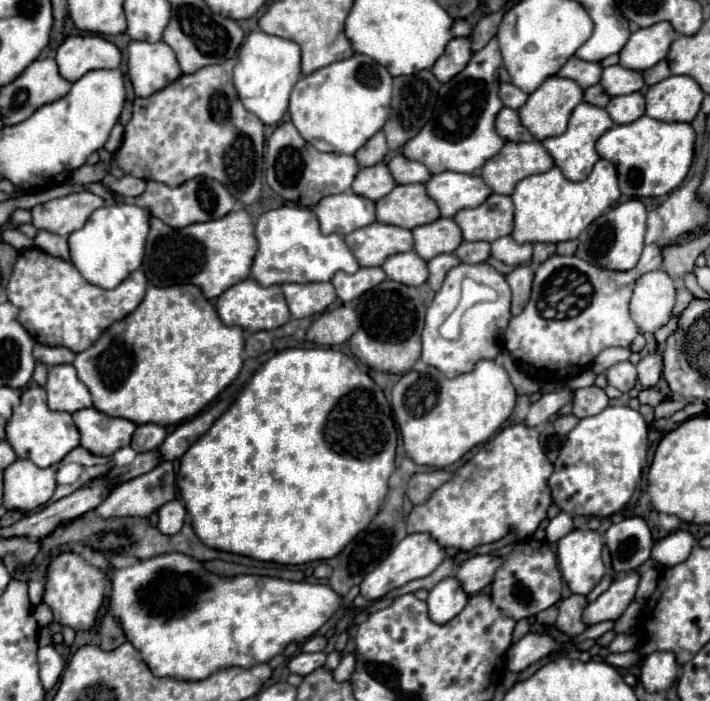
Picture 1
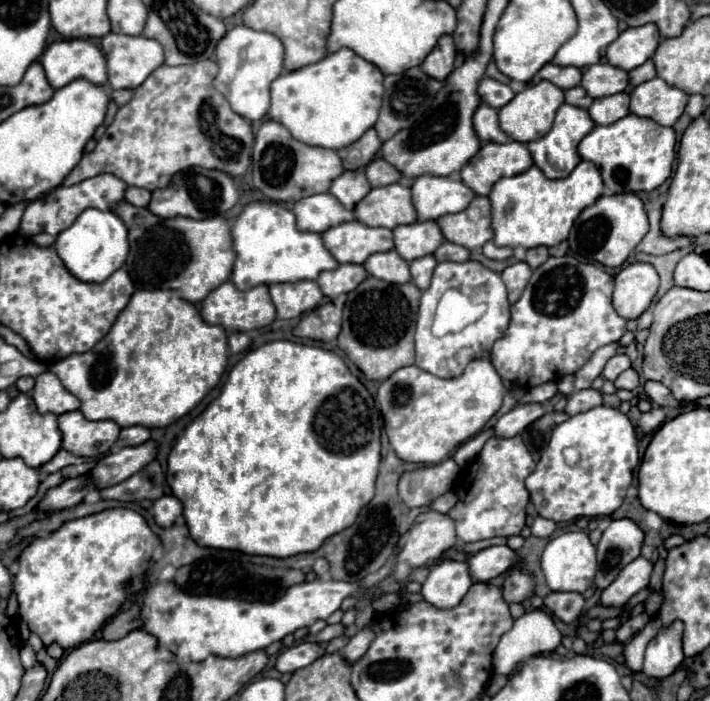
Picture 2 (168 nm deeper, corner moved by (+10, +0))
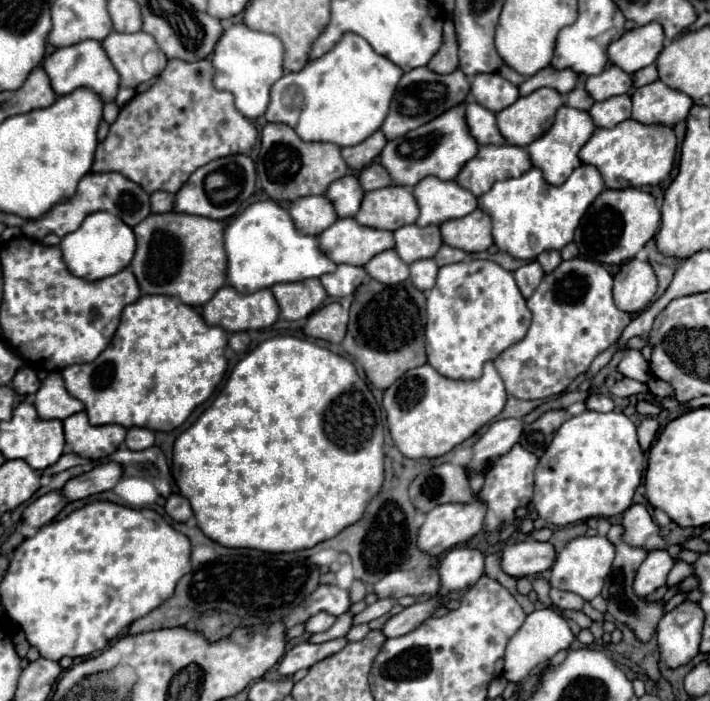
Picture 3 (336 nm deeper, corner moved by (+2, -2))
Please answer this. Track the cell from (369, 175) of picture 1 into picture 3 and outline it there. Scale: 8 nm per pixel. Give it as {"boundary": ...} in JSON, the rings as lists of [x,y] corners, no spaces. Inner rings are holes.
{"boundary":[[[346,175],[328,187],[326,197],[334,203],[338,215],[352,215],[354,217],[356,211],[360,209],[364,189],[360,187],[360,179],[356,175]]]}

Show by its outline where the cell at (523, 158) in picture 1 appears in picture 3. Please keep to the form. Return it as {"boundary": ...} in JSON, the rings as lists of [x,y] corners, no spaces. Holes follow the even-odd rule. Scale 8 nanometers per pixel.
{"boundary":[[[484,145],[480,147],[478,155],[462,167],[456,181],[480,197],[484,191],[488,191],[488,187],[492,187],[492,183],[524,175],[528,167],[532,167],[532,161],[528,159],[528,151],[524,147]]]}

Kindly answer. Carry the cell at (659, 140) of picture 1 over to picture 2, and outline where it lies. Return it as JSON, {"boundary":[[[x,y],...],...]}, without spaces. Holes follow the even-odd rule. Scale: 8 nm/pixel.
{"boundary":[[[626,115],[612,125],[596,125],[578,145],[578,153],[584,161],[592,161],[604,179],[604,187],[610,193],[634,193],[652,191],[660,187],[672,173],[676,135],[672,127],[662,127],[652,119]]]}

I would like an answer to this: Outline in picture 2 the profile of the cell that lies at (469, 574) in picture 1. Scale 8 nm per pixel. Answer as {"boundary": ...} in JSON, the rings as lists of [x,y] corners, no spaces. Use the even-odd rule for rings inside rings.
{"boundary":[[[496,545],[496,547],[478,551],[468,561],[468,565],[470,565],[470,573],[472,573],[474,581],[490,581],[490,579],[506,573],[520,561],[522,561],[522,557],[516,551],[512,551],[508,545]]]}

